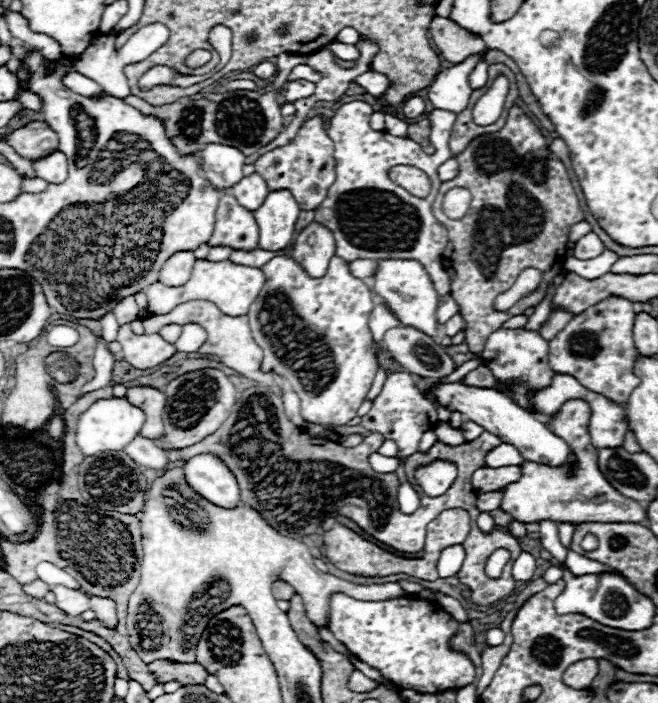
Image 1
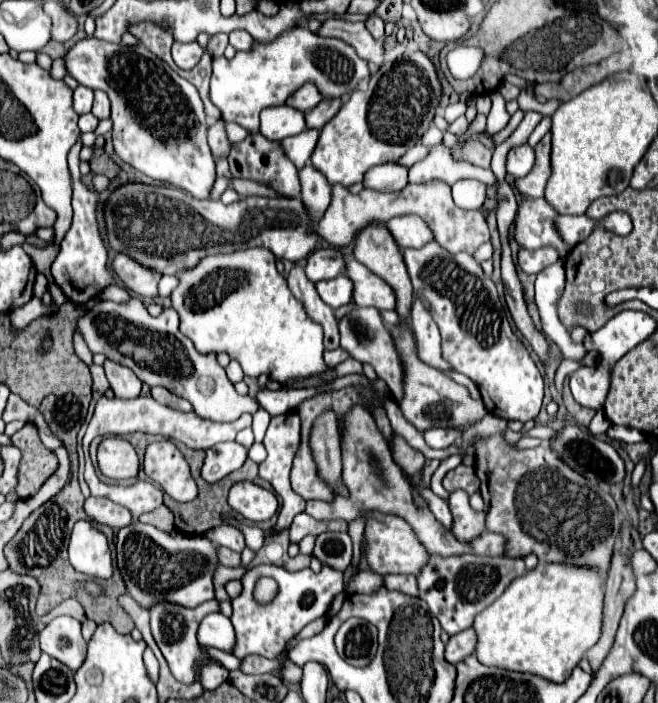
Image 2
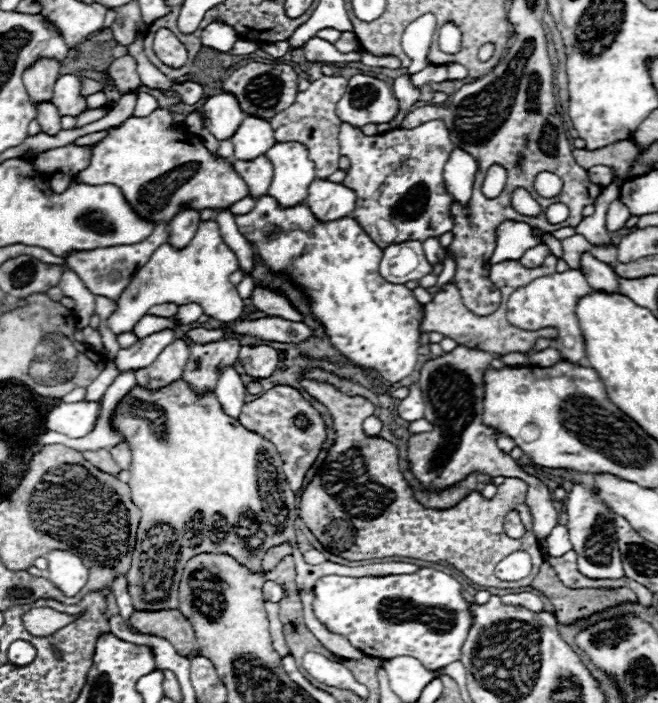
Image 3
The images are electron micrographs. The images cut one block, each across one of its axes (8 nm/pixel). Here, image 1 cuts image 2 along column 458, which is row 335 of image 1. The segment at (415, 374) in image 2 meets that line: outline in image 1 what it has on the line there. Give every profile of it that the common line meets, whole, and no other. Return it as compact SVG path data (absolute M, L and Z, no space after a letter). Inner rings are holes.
M396 326L384 334L382 344L406 372L420 378L440 380L456 370L456 362L446 354L444 346L416 328Z

